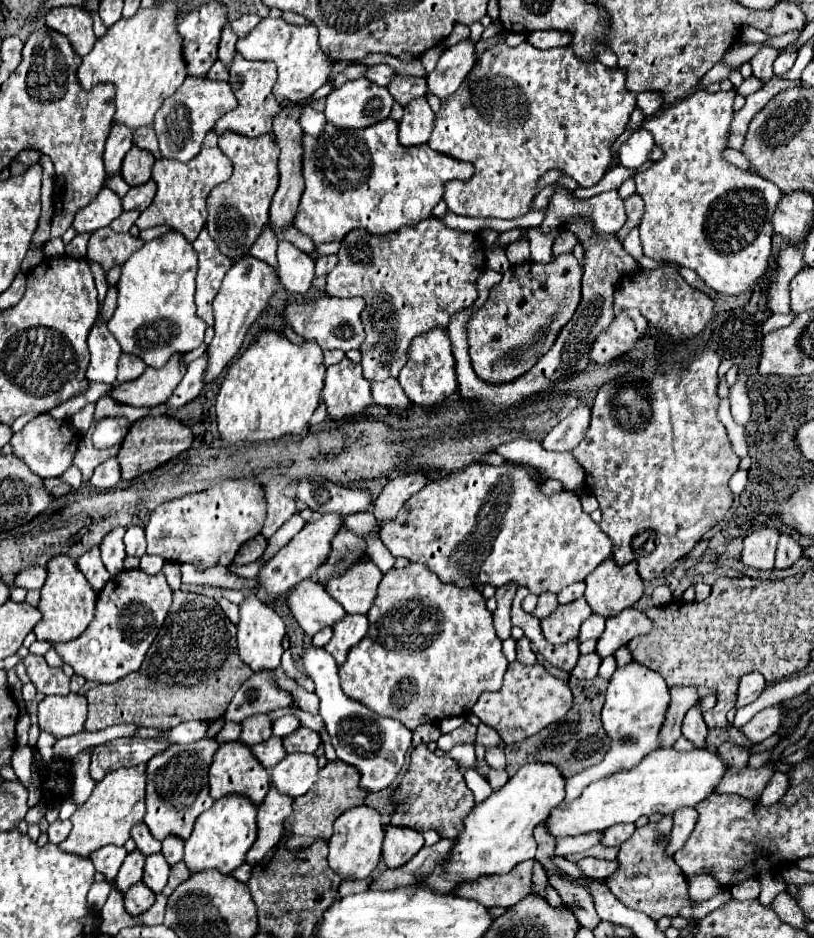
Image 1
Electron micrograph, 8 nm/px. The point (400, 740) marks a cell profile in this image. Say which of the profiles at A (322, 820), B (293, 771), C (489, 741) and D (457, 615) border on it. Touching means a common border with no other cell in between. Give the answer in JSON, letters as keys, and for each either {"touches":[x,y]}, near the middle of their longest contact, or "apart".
{"A":{"touches":[358,773]},"B":"apart","C":"apart","D":{"touches":[367,706]}}

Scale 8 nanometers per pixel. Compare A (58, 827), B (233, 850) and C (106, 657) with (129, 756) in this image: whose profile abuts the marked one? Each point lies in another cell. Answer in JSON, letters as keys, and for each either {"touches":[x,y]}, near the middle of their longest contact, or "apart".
{"A":"apart","B":"apart","C":"apart"}

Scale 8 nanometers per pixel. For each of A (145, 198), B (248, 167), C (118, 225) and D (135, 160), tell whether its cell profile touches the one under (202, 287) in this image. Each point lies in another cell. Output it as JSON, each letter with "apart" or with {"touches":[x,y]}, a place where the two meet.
{"A":"apart","B":{"touches":[217,244]},"C":"apart","D":"apart"}

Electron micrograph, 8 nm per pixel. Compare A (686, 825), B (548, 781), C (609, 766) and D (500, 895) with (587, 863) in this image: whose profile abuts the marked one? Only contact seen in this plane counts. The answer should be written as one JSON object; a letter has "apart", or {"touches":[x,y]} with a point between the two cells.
{"A":"apart","B":"apart","C":"apart","D":"apart"}

